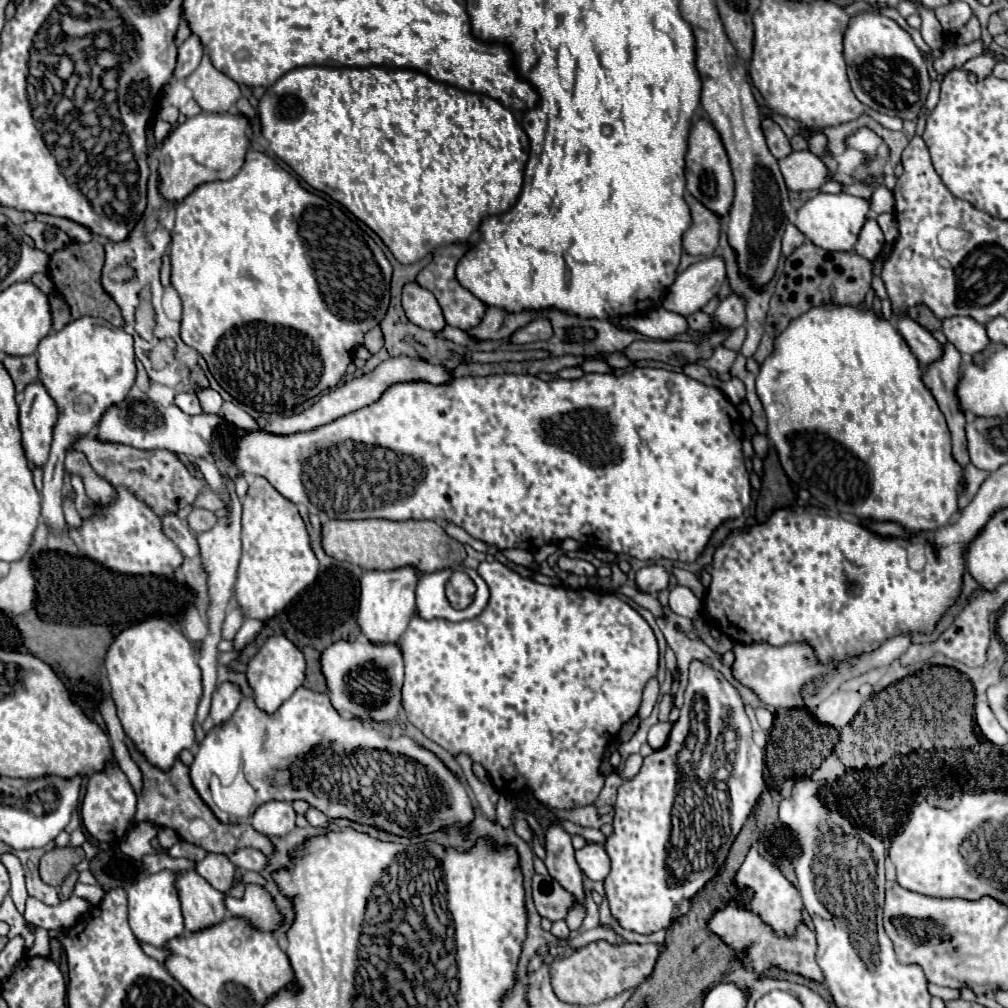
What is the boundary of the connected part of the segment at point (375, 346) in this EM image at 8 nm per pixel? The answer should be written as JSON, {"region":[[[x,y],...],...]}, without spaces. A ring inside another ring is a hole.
{"region":[[[375,326],[373,330],[369,330],[367,334],[365,334],[365,348],[371,352],[371,354],[375,354],[375,352],[379,352],[379,348],[383,346],[383,334],[381,334],[381,328],[379,326]]]}

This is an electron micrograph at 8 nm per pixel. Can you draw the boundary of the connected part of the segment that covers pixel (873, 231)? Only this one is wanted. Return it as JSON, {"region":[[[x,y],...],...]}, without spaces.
{"region":[[[867,218],[861,234],[859,234],[859,240],[857,240],[857,246],[855,246],[855,252],[859,252],[859,256],[867,258],[867,260],[875,260],[881,250],[883,250],[883,232],[879,228],[879,224],[875,222],[875,218]]]}

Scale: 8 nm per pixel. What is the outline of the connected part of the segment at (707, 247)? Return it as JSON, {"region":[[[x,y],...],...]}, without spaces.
{"region":[[[689,192],[685,194],[685,200],[691,208],[693,224],[683,236],[683,248],[689,254],[713,256],[719,246],[723,218],[715,216],[715,212],[711,212],[709,208],[703,208],[703,204],[699,204],[699,200],[695,200]]]}

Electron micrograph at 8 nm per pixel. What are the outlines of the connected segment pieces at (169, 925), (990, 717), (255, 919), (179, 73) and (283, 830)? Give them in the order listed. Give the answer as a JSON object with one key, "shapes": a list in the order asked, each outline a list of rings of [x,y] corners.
{"shapes":[[[[163,870],[159,874],[151,874],[151,876],[141,878],[141,886],[127,888],[127,898],[129,898],[129,924],[131,924],[131,930],[137,936],[137,940],[149,942],[159,948],[167,940],[183,934],[181,904],[177,898],[171,870]]],[[[977,702],[977,706],[975,706],[975,722],[977,722],[981,734],[989,742],[993,742],[997,746],[1007,744],[1007,732],[997,722],[997,718],[995,718],[995,714],[993,714],[993,710],[991,710],[991,706],[987,702]]],[[[249,884],[245,890],[245,898],[243,900],[235,900],[231,896],[225,898],[227,910],[235,916],[243,916],[247,918],[255,928],[259,930],[275,930],[279,926],[279,914],[273,906],[271,896],[257,884]]],[[[191,34],[191,36],[183,42],[183,46],[179,48],[177,66],[175,66],[173,78],[175,78],[175,80],[185,80],[185,78],[199,66],[201,56],[203,56],[203,46],[199,44],[197,36]]],[[[291,802],[261,804],[251,816],[251,826],[265,836],[285,836],[295,828],[295,810]]]]}

